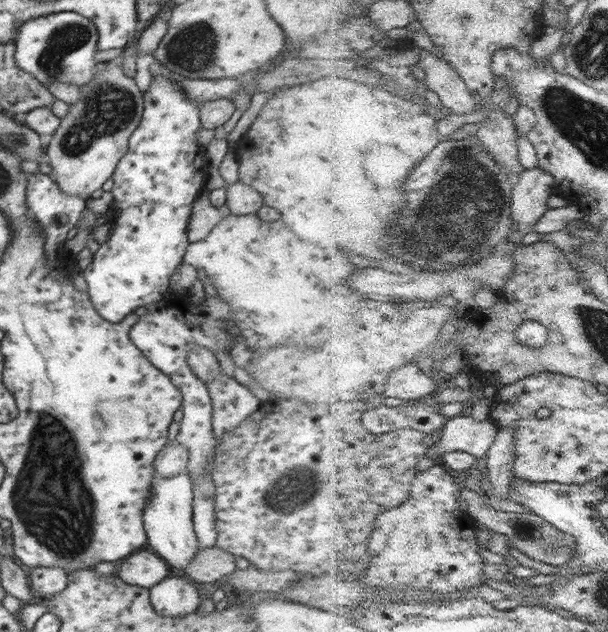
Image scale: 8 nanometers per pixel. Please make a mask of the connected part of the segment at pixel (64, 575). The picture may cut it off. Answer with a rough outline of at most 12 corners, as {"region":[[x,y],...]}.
{"region":[[37,566],[30,587],[41,602],[65,590],[69,573]]}

